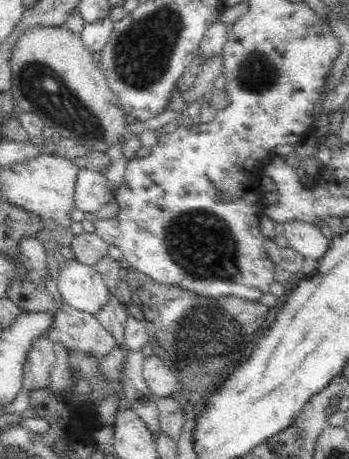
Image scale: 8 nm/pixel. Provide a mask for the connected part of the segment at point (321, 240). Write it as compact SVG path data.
M290 221L284 224L284 232L288 246L305 259L318 262L331 245L330 241L322 235L319 227L309 225L304 221Z

